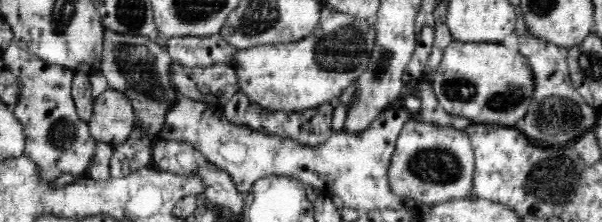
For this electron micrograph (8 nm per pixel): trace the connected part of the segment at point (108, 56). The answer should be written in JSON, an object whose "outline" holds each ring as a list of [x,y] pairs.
{"outline":[[[108,31],[103,41],[102,62],[100,70],[107,78],[108,88],[123,92],[131,101],[135,110],[136,124],[140,133],[146,133],[148,137],[157,140],[158,132],[163,125],[167,110],[180,97],[171,83],[172,58],[160,41],[150,40],[147,36],[134,36],[127,34],[125,37],[112,36]]]}

